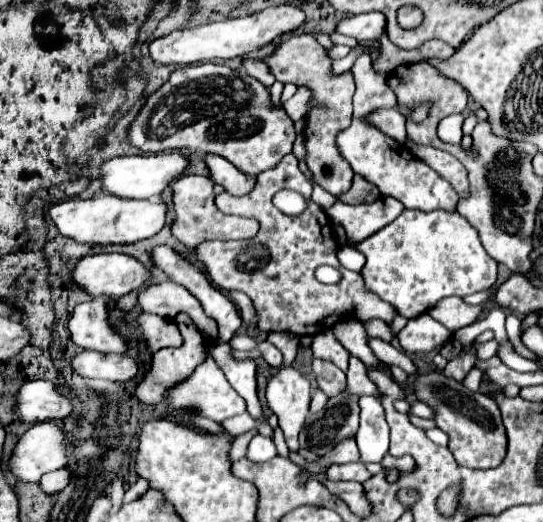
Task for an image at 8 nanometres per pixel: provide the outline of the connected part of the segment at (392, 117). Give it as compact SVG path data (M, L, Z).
M395 108L373 112L371 120L373 120L373 124L377 124L377 128L381 128L381 132L389 132L389 136L395 136L397 142L403 142L407 138L405 118Z

